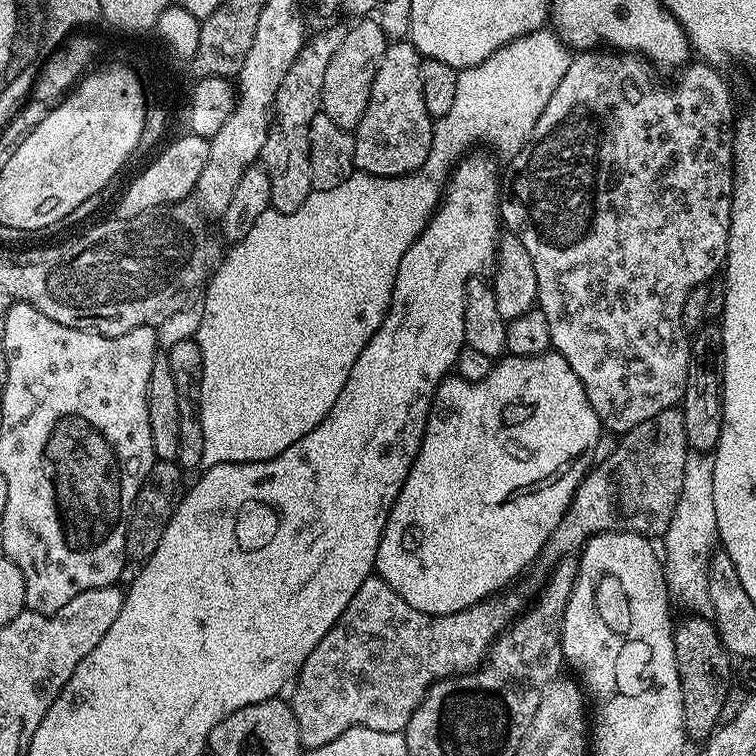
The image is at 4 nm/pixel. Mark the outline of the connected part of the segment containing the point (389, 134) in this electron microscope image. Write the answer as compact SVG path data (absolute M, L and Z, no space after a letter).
M407 39L389 43L378 74L370 86L370 102L354 129L354 165L371 176L405 176L423 168L432 149L434 117L422 102L422 74L418 49Z

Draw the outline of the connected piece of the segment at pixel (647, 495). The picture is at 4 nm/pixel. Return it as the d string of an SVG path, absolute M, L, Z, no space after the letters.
M679 407L662 410L662 414L654 414L654 418L634 426L634 430L623 433L619 437L614 454L601 464L595 465L580 481L562 522L558 522L554 534L544 547L543 559L558 562L566 555L579 553L593 536L599 536L601 532L637 532L638 535L649 538L663 537L678 506L682 474L686 470L689 457L684 414Z

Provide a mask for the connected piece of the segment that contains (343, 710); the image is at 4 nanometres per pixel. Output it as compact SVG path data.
M379 574L368 576L326 638L314 646L294 681L290 703L298 722L301 745L308 750L326 746L326 742L334 742L338 734L346 734L351 728L403 732L432 685L439 680L465 675L483 665L493 644L517 615L515 598L504 595L508 594L493 594L454 614L431 616L414 610L414 606L401 598Z

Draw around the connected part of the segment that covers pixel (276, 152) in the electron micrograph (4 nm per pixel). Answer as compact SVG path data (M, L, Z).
M324 28L317 36L309 35L304 41L302 50L298 50L298 58L294 58L294 66L286 70L286 78L282 78L282 86L278 86L276 101L272 103L270 123L266 146L262 146L260 160L272 177L271 207L277 212L293 212L306 202L306 198L314 191L310 174L310 122L321 111L320 95L322 82L326 78L326 66L330 66L330 58L334 58L334 50L342 46L345 29Z

